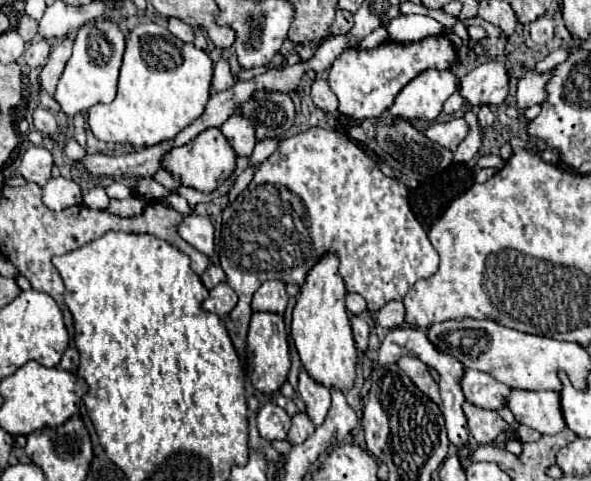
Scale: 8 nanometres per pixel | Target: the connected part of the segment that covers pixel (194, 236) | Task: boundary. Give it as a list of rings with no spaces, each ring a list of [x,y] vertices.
[[[186,215],[180,223],[178,223],[178,235],[188,241],[192,247],[196,247],[198,251],[212,255],[214,251],[214,227],[210,223],[208,217],[202,215]]]

